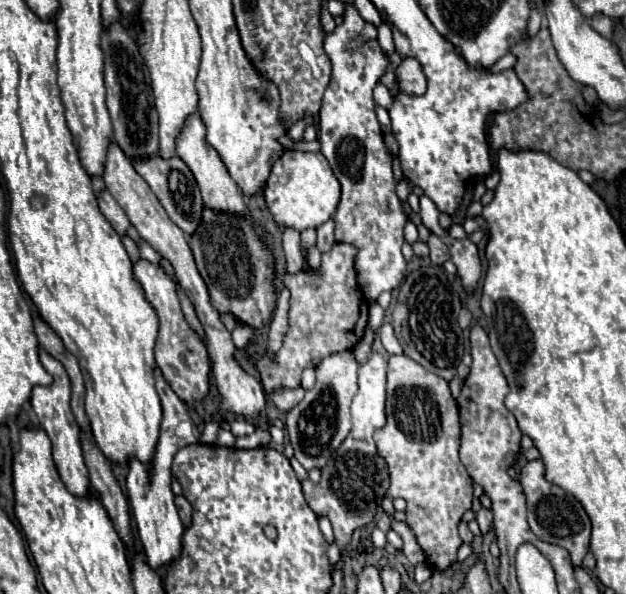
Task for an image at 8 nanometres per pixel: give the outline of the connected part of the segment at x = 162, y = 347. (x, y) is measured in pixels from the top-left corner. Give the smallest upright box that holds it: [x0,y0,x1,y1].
[132,258,208,402]

